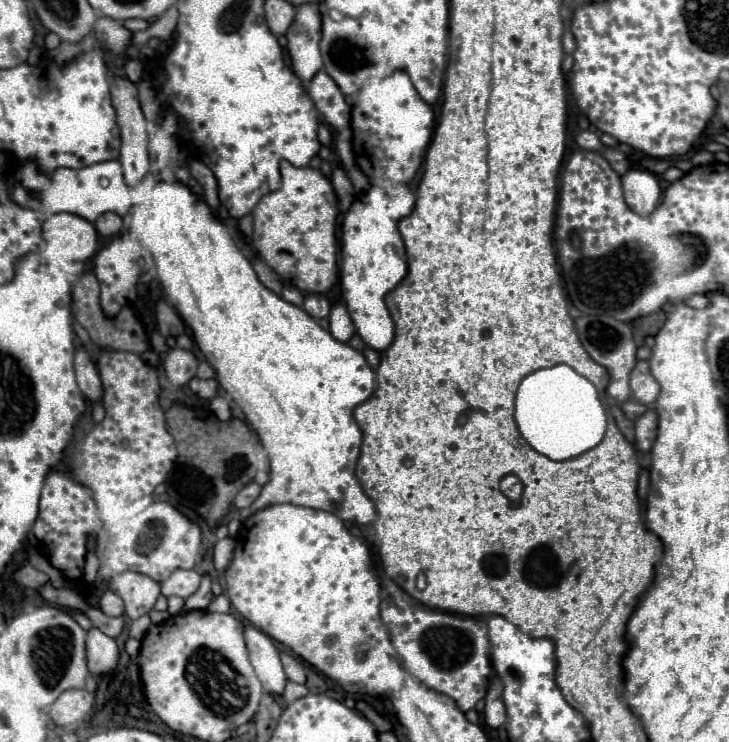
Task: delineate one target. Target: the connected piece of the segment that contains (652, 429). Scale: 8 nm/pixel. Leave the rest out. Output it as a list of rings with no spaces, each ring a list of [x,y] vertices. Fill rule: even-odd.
[[[646,410],[646,414],[642,414],[636,420],[636,442],[638,448],[642,452],[648,452],[656,440],[656,432],[658,432],[658,418],[654,410]]]

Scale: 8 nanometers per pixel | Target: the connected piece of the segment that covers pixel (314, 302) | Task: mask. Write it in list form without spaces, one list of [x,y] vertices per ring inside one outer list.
[[[308,294],[304,298],[302,308],[316,320],[326,318],[330,314],[330,302],[328,302],[328,298],[324,294]]]

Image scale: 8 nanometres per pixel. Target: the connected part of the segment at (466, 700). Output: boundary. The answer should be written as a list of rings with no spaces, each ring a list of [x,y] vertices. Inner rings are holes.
[[[388,602],[382,604],[382,620],[386,624],[386,630],[392,638],[392,644],[396,648],[396,654],[402,658],[402,666],[416,676],[424,686],[430,690],[436,690],[440,694],[450,696],[456,706],[462,712],[468,712],[476,706],[478,700],[484,698],[488,690],[488,676],[492,678],[492,668],[488,672],[488,650],[490,650],[490,640],[488,640],[488,628],[484,626],[482,620],[470,618],[470,616],[456,616],[456,614],[446,614],[430,608],[418,608],[418,610],[400,610]]]

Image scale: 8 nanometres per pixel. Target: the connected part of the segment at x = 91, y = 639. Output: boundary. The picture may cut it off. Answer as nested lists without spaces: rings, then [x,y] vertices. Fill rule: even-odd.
[[[90,628],[86,638],[86,662],[90,674],[92,676],[108,674],[118,666],[118,658],[120,658],[120,650],[116,640],[106,636],[98,628]]]

